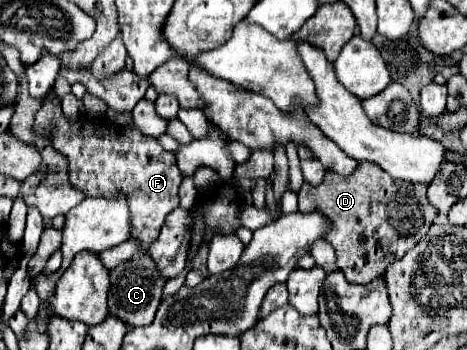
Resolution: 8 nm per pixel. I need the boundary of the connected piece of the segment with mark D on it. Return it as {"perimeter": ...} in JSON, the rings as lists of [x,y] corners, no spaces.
{"perimeter":[[[360,163],[358,169],[348,177],[328,171],[324,181],[316,187],[304,183],[298,191],[298,207],[300,211],[322,209],[322,213],[330,217],[334,229],[330,231],[328,243],[332,243],[336,249],[338,269],[342,269],[346,279],[352,283],[368,283],[384,275],[386,265],[394,259],[400,259],[406,251],[410,251],[428,233],[434,217],[438,215],[436,209],[426,199],[426,185],[420,183],[414,185],[414,183],[392,179],[384,169],[378,169],[378,165],[374,163]]]}

